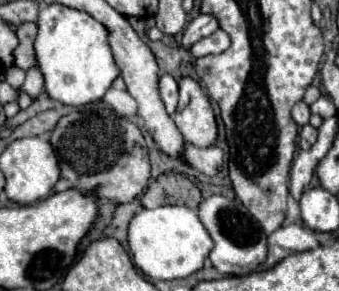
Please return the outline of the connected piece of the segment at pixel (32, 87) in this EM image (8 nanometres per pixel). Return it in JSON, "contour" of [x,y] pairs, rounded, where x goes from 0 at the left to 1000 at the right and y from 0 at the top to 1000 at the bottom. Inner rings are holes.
{"contour":[[[94,230],[83,251],[77,251],[77,278],[65,292],[65,313],[88,326],[88,340],[106,340],[124,313],[130,313],[130,265],[118,251],[112,230]]]}

